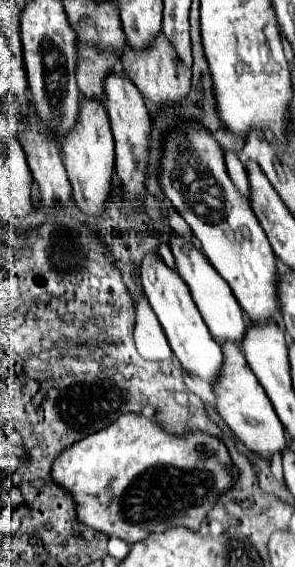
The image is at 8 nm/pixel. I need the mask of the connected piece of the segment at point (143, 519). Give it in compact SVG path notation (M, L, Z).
M124 413L124 417L118 417L100 433L92 433L84 441L64 449L64 453L60 453L52 465L50 479L54 485L64 487L74 497L80 523L108 537L120 537L132 545L144 541L152 533L164 533L170 527L186 527L198 531L218 497L234 485L236 477L238 471L232 465L220 439L204 433L188 433L184 437L176 437L160 429L154 419L136 413Z

